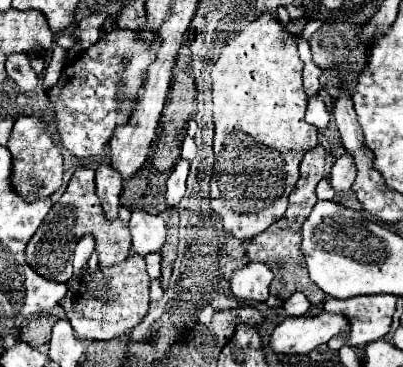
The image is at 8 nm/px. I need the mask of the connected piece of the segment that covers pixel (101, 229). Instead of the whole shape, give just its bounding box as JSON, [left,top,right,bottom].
[25,165,131,283]

